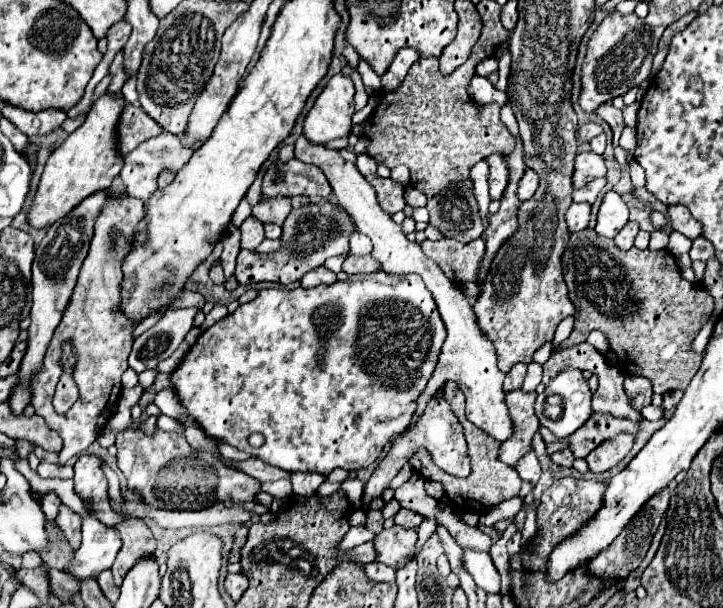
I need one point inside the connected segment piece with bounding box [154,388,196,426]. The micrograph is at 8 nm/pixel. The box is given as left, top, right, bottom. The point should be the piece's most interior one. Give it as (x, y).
(167, 401)

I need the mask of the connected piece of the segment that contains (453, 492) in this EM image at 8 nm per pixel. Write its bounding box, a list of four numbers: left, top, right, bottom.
[408,382,522,512]

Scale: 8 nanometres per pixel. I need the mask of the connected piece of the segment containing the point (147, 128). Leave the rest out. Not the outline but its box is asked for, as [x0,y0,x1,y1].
[118,104,162,154]

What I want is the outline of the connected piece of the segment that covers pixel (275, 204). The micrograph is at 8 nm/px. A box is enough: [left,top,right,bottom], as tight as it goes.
[252,196,292,226]

